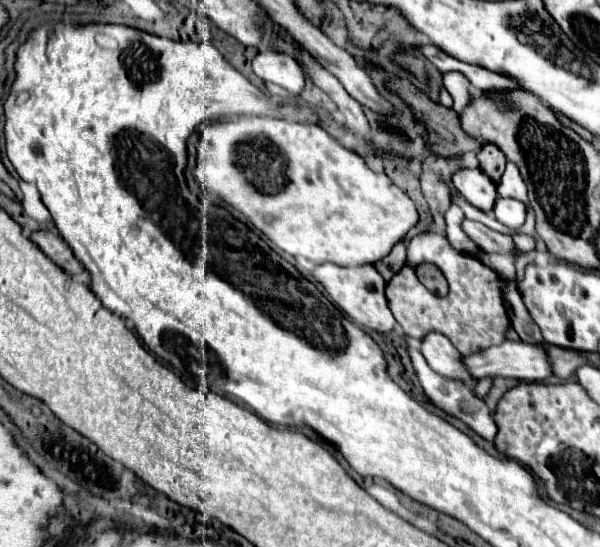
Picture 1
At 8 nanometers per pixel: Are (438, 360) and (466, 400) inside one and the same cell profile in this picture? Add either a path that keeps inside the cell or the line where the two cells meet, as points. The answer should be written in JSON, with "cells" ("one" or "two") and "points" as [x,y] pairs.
{"cells":"two","points":[[418,346],[433,371],[436,371],[444,378],[456,379],[473,388]]}

